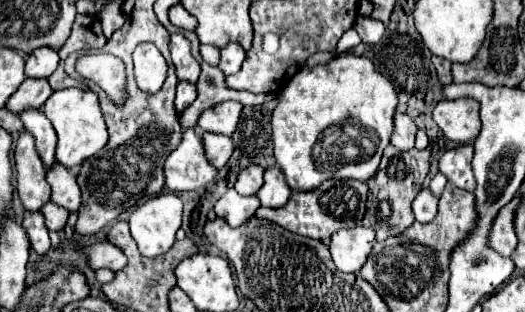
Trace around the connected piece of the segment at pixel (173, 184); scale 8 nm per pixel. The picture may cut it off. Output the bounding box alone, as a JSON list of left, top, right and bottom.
[164,130,218,192]

